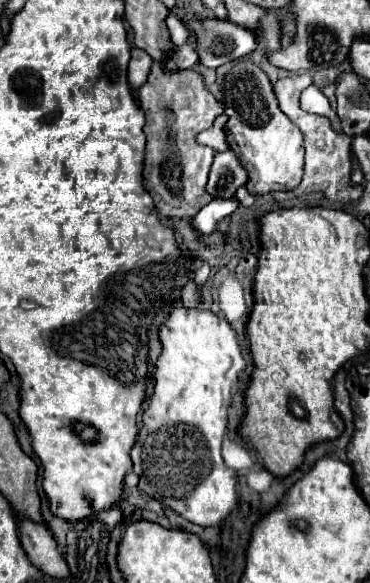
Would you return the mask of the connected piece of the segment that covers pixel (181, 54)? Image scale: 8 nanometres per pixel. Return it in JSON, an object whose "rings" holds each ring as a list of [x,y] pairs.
{"rings":[[[190,43],[176,47],[168,59],[166,59],[166,69],[190,69],[192,65],[198,63],[198,53]]]}

